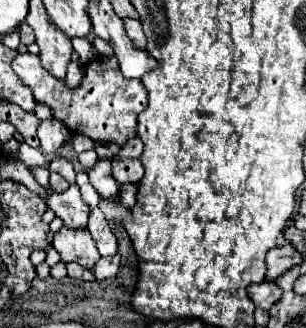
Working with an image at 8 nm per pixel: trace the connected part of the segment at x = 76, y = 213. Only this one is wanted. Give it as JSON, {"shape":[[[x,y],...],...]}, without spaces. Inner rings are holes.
{"shape":[[[77,184],[69,186],[69,190],[63,194],[51,192],[47,206],[63,220],[67,228],[85,228],[87,226],[87,218],[91,210],[83,202]]]}

